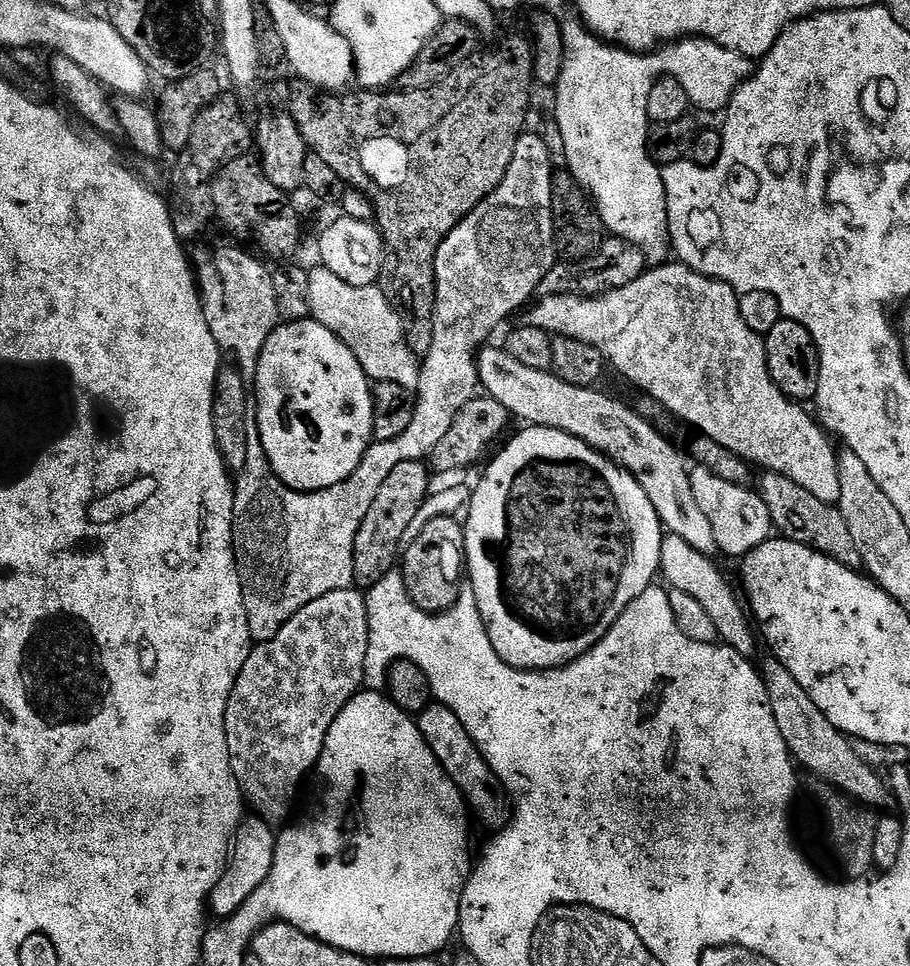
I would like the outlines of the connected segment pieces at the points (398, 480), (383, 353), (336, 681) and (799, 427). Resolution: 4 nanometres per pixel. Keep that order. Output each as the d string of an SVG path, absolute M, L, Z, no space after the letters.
M415 460L402 462L386 477L386 482L382 482L366 518L362 518L362 526L358 526L358 538L354 538L354 574L357 585L377 584L397 567L402 552L402 534L406 534L418 510L422 510L422 502L426 502L433 491L431 475L433 473L425 461Z
M323 266L308 268L310 278L311 319L318 321L337 336L358 358L358 366L372 382L395 382L415 393L420 385L421 361L410 350L402 318L378 286L350 286Z
M355 587L334 590L314 598L310 606L302 606L274 638L259 641L249 651L246 666L234 682L234 690L228 699L224 725L226 742L230 746L230 766L240 791L244 793L247 807L255 815L267 820L269 825L283 825L296 787L304 775L315 769L320 761L322 746L334 718L350 702L350 698L361 691L366 666L366 646L370 642L368 611L364 601L365 593Z
M665 262L659 266L649 267L641 276L634 278L634 282L630 282L630 286L610 290L601 296L545 296L537 299L527 309L529 312L526 324L530 327L540 327L541 330L551 333L552 336L578 338L582 342L594 346L598 351L604 353L605 361L610 365L611 371L613 368L618 375L625 376L634 387L641 388L650 399L657 400L666 411L673 412L678 419L685 420L690 427L696 428L692 430L695 430L699 435L714 438L714 442L726 446L726 450L738 454L742 459L747 460L749 465L761 464L761 469L782 474L786 478L790 478L790 482L798 482L798 486L810 490L810 494L814 494L814 498L827 504L839 505L842 486L838 482L837 449L832 449L833 441L830 439L829 433L825 432L818 423L817 417L811 411L808 413L804 409L807 407L803 403L782 394L782 390L778 390L774 378L770 378L764 350L764 337L759 336L754 330L750 330L750 326L746 326L746 322L742 322L742 316L738 310L739 301L738 293L729 284L723 284L720 280L711 280L709 276L703 276L692 271L691 268L687 268L685 264Z

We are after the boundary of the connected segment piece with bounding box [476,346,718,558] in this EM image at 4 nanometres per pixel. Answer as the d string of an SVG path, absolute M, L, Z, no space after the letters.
M485 346L480 349L476 369L480 375L480 388L491 396L512 416L528 426L562 430L579 440L585 440L596 452L608 457L617 468L628 472L646 490L650 506L658 514L661 525L671 535L682 538L694 550L709 558L717 555L714 530L690 490L690 468L680 452L648 420L643 420L632 408L620 400L600 392L599 387L570 386L555 372L534 370L518 362L503 347Z

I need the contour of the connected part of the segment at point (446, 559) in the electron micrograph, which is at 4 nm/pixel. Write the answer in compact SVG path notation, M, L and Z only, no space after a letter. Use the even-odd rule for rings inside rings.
M456 516L434 518L422 526L422 534L414 538L402 552L402 583L408 597L424 612L445 612L453 608L466 580L464 525Z

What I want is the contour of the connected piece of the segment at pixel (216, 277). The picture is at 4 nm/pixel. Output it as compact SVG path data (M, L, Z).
M216 248L213 252L200 252L194 256L194 275L198 281L200 304L206 314L206 326L210 326L210 334L214 334L214 342L218 342L221 353L227 359L229 356L232 359L229 361L246 378L255 377L262 346L266 346L266 338L270 338L270 334L281 323L278 302L274 298L272 272L263 264L265 261L260 260L255 260L250 253L240 248Z

